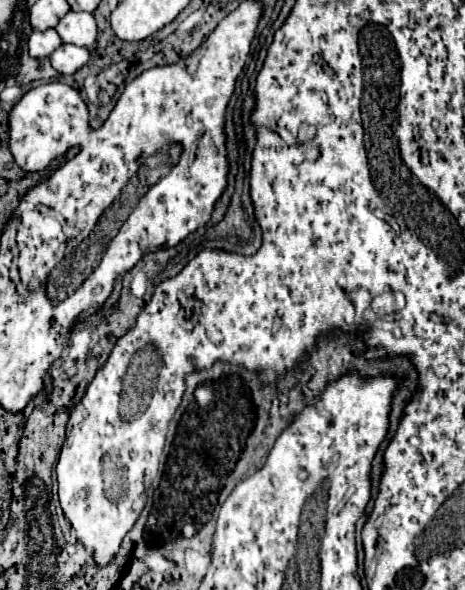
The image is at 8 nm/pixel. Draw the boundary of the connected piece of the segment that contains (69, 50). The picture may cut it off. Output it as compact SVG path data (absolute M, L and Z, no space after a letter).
M60 45L52 55L50 63L52 67L62 75L74 75L82 65L86 65L90 59L88 49L76 47L76 45Z

